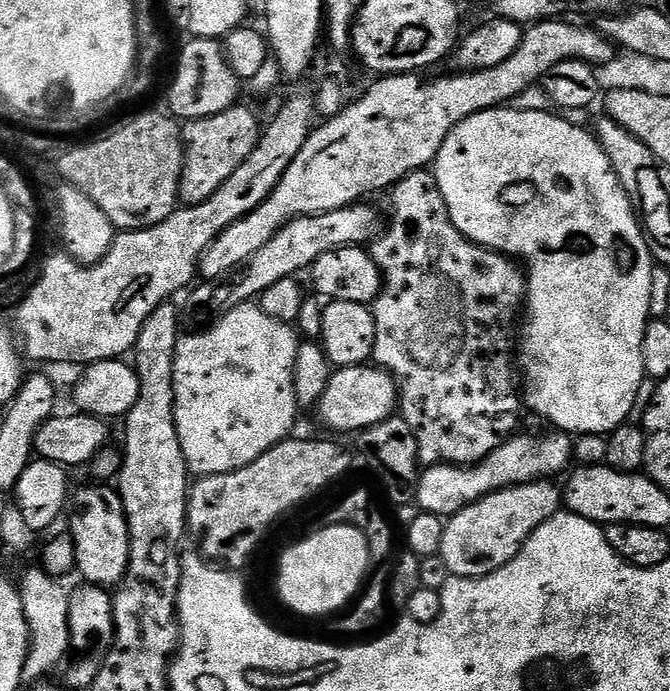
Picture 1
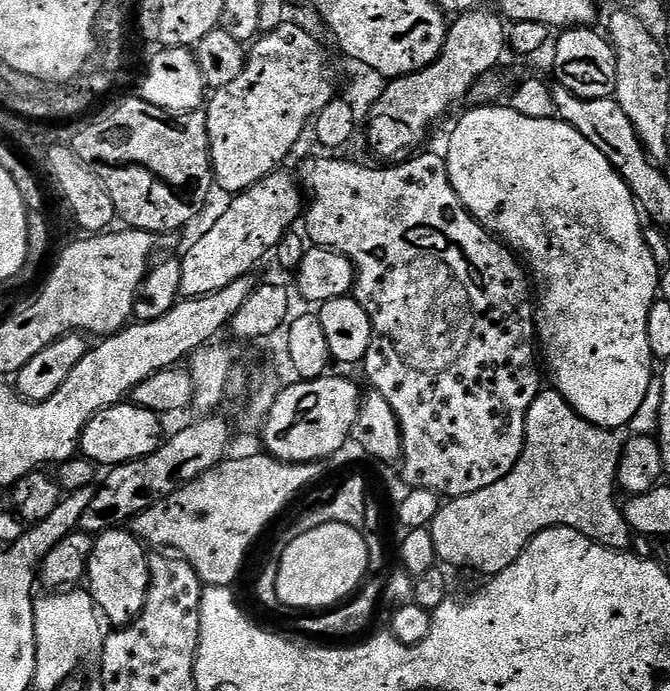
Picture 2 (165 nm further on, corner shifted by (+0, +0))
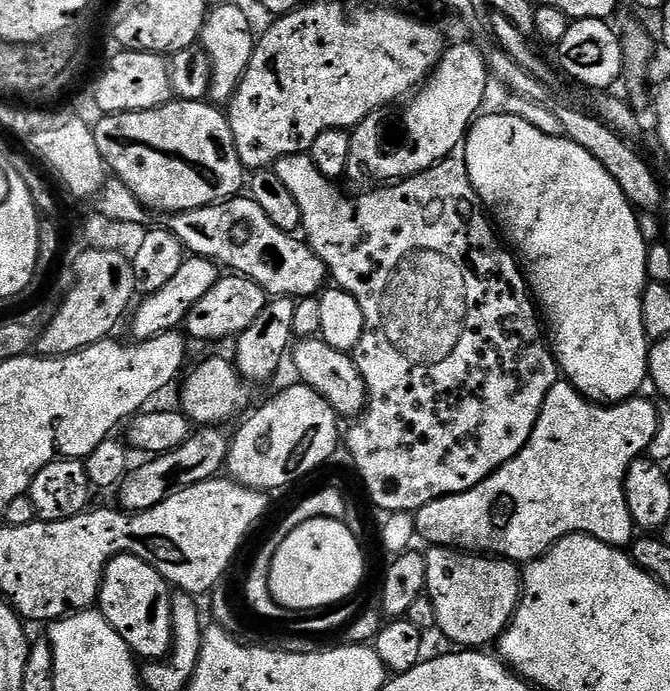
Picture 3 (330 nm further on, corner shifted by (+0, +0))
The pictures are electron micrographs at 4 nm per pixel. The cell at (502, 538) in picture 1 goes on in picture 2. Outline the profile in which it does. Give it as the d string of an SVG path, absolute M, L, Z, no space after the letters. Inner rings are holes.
M541 390L528 408L524 449L514 470L510 470L506 478L494 482L494 486L486 486L486 490L449 499L433 518L430 531L437 557L445 565L469 568L472 572L481 572L484 578L491 578L517 560L539 532L551 528L573 528L615 552L625 551L629 547L627 544L634 539L634 533L626 522L621 501L616 501L616 471L622 447L616 436L615 431L599 428L579 416L560 392Z

